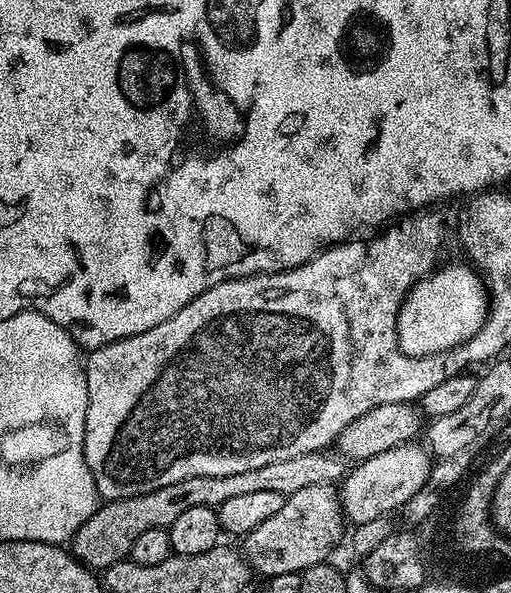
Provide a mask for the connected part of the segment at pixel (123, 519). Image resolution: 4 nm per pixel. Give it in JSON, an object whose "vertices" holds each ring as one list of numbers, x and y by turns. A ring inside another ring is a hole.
{"vertices":[[332,450,314,451,313,453,300,453,298,457,288,457,286,461,272,461,270,465,261,465,261,469,249,469,246,473,233,473,233,477,185,477,185,481,176,481,174,485,161,485,161,489,153,489,153,493,141,493,137,497,125,497,124,499,112,499,104,502,77,529,77,533,69,540,69,550,84,567,94,569,102,573,114,563,122,563,128,558,133,549,133,541,137,541,140,533,145,533,149,529,158,527,171,527,185,509,197,509,201,505,218,508,225,505,232,497,248,495,249,493,281,493,289,496,297,493,297,489,309,489,309,485,335,485,346,476,349,470,348,460,342,455,334,453]]}

